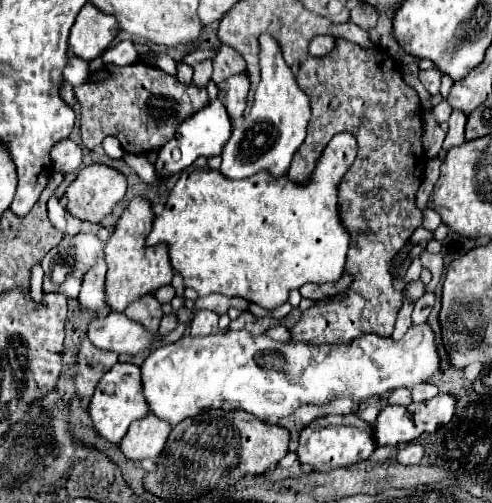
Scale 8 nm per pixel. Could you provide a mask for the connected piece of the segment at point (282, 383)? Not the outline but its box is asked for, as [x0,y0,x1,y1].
[141,323,441,425]

